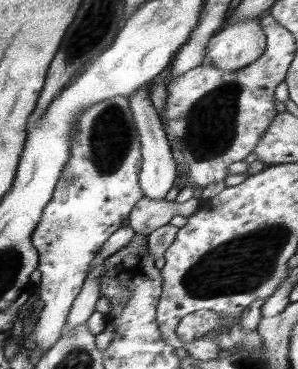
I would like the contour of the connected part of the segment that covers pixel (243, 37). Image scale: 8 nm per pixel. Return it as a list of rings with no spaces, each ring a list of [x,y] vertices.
[[[262,19],[224,25],[206,43],[204,64],[212,63],[218,68],[234,71],[256,61],[266,47],[266,36],[260,25]]]

